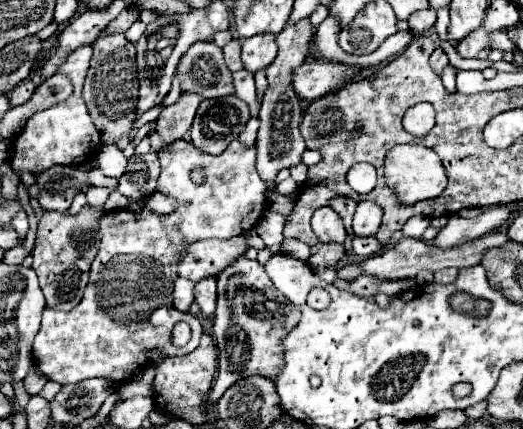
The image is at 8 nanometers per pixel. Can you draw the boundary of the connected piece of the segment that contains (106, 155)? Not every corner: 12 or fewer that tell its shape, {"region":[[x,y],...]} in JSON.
{"region":[[104,144],[98,168],[104,176],[120,178],[128,160],[116,144]]}

